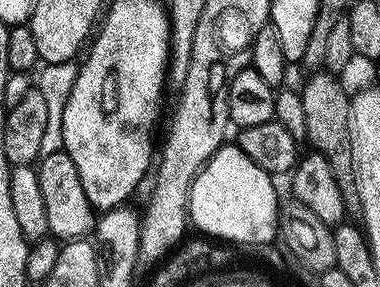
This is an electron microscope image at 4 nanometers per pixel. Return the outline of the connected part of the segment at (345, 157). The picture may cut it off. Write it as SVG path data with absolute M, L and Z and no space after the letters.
M325 70L317 71L305 77L306 85L300 88L304 102L304 119L306 123L307 143L311 149L321 154L332 169L332 176L340 189L344 201L347 219L357 225L363 225L363 208L360 200L358 184L355 178L354 156L351 154L351 138L348 130L348 114L350 113L351 93L341 84L337 75Z

